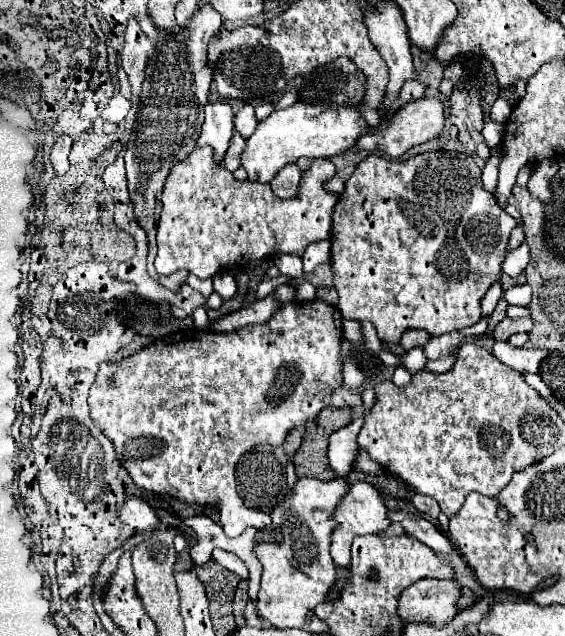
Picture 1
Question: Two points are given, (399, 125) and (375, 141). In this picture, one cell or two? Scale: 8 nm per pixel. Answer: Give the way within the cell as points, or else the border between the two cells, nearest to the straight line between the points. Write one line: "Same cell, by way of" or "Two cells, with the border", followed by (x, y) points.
Same cell, by way of (384, 143)

